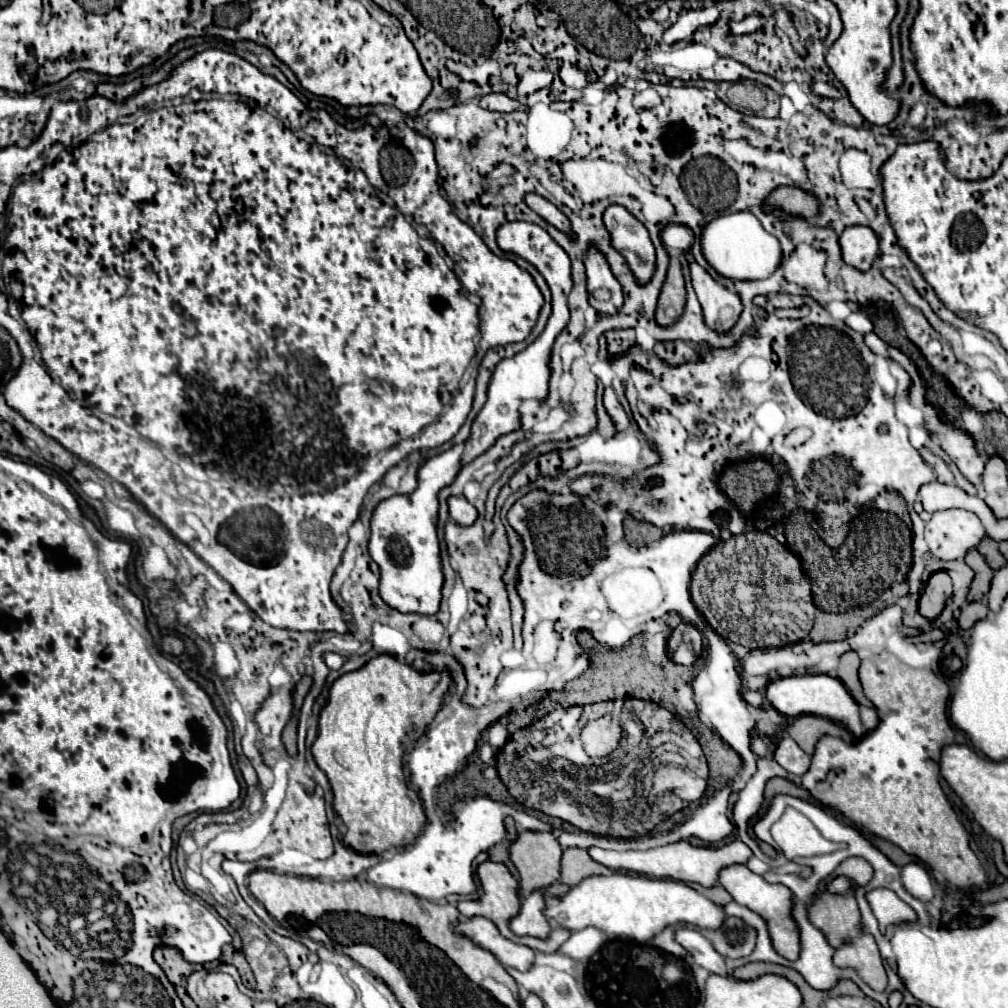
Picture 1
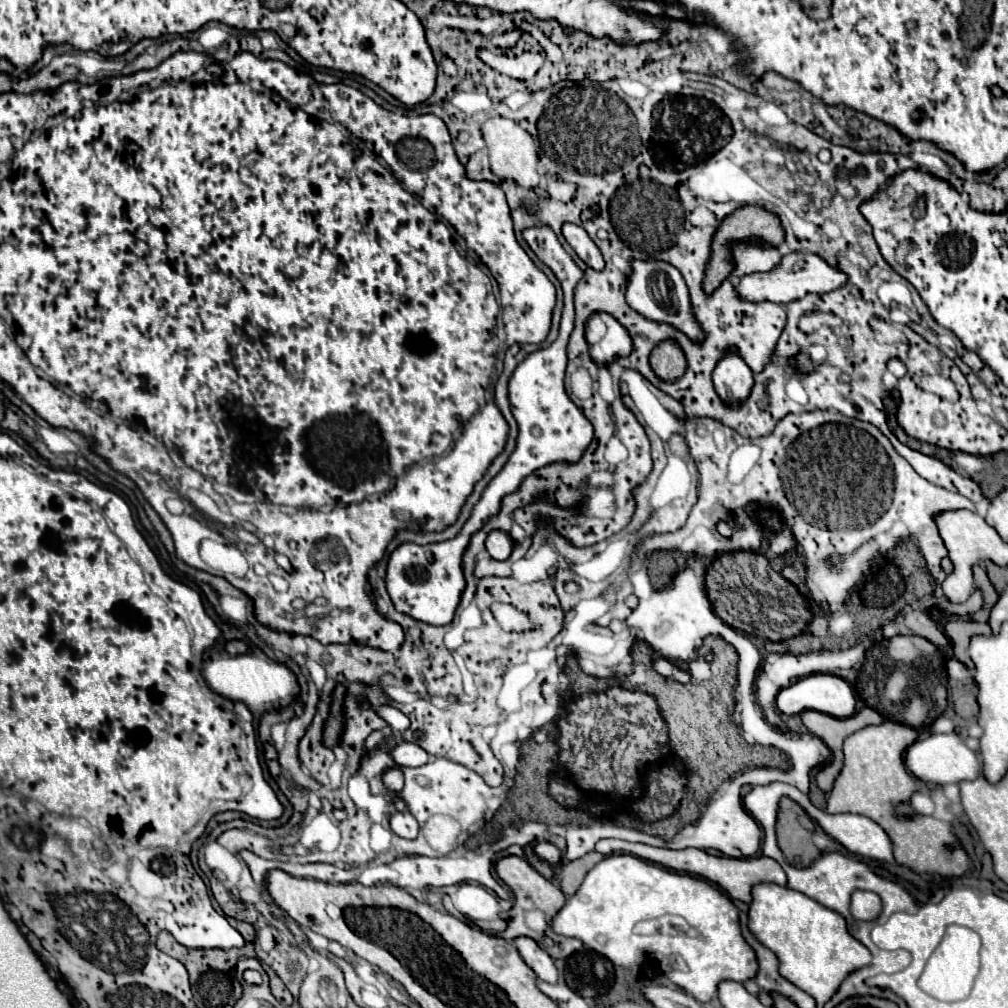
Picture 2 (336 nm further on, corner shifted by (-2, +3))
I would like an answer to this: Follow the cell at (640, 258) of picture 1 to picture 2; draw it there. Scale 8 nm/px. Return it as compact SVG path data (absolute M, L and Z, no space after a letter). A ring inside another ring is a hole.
M633 261L631 267L633 267L633 273L627 283L627 303L631 305L631 309L649 321L667 323L667 325L679 329L695 343L703 341L705 333L691 311L689 289L685 285L681 273L673 265L663 263L663 261Z

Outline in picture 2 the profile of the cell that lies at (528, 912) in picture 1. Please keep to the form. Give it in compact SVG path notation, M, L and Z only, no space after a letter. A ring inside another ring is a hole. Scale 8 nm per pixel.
M537 843L537 845L535 845L535 853L537 853L543 861L547 861L547 863L551 863L551 865L561 863L561 859L563 859L563 853L561 853L555 845L551 845L551 843Z

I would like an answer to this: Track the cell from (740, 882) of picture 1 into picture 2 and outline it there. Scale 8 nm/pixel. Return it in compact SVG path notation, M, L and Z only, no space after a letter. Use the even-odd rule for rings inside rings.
M775 883L753 887L749 929L759 943L777 955L779 973L795 987L809 993L819 1005L825 1005L837 993L847 975L873 961L871 951L849 935L847 923L837 911L823 907L799 891Z

